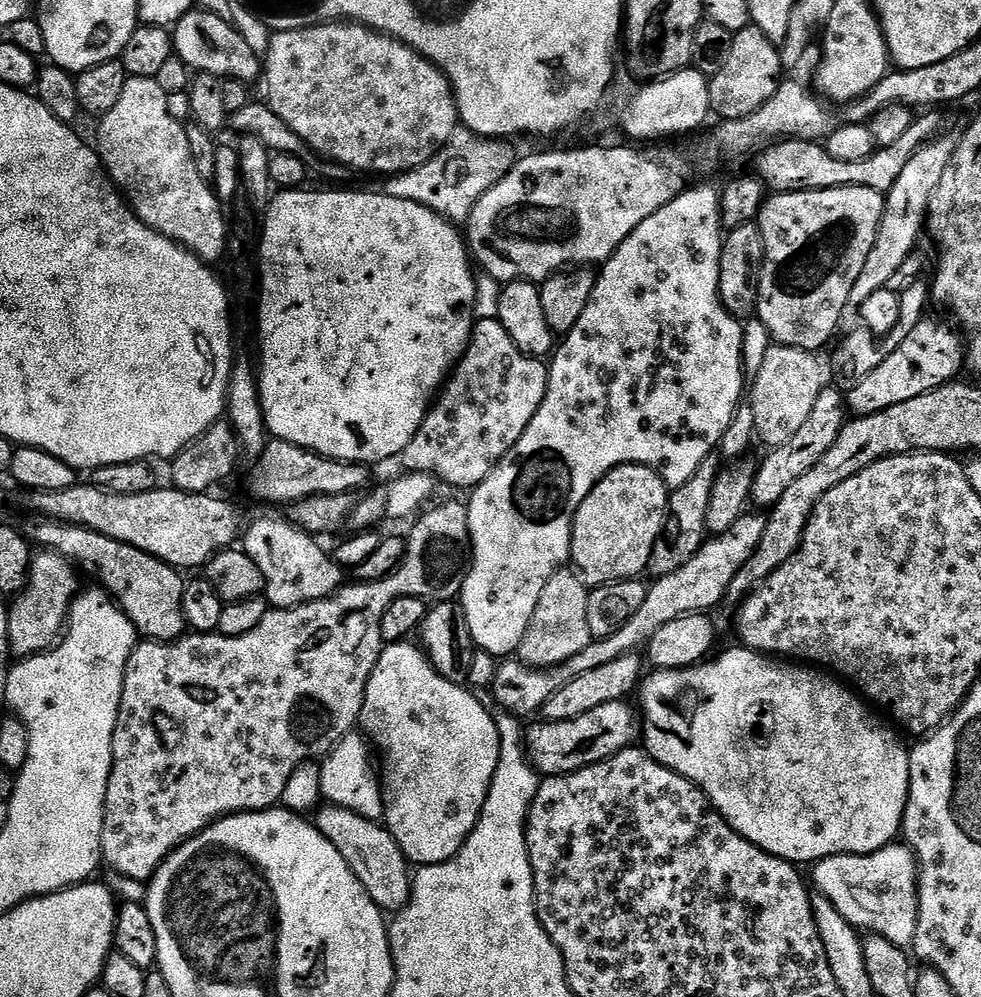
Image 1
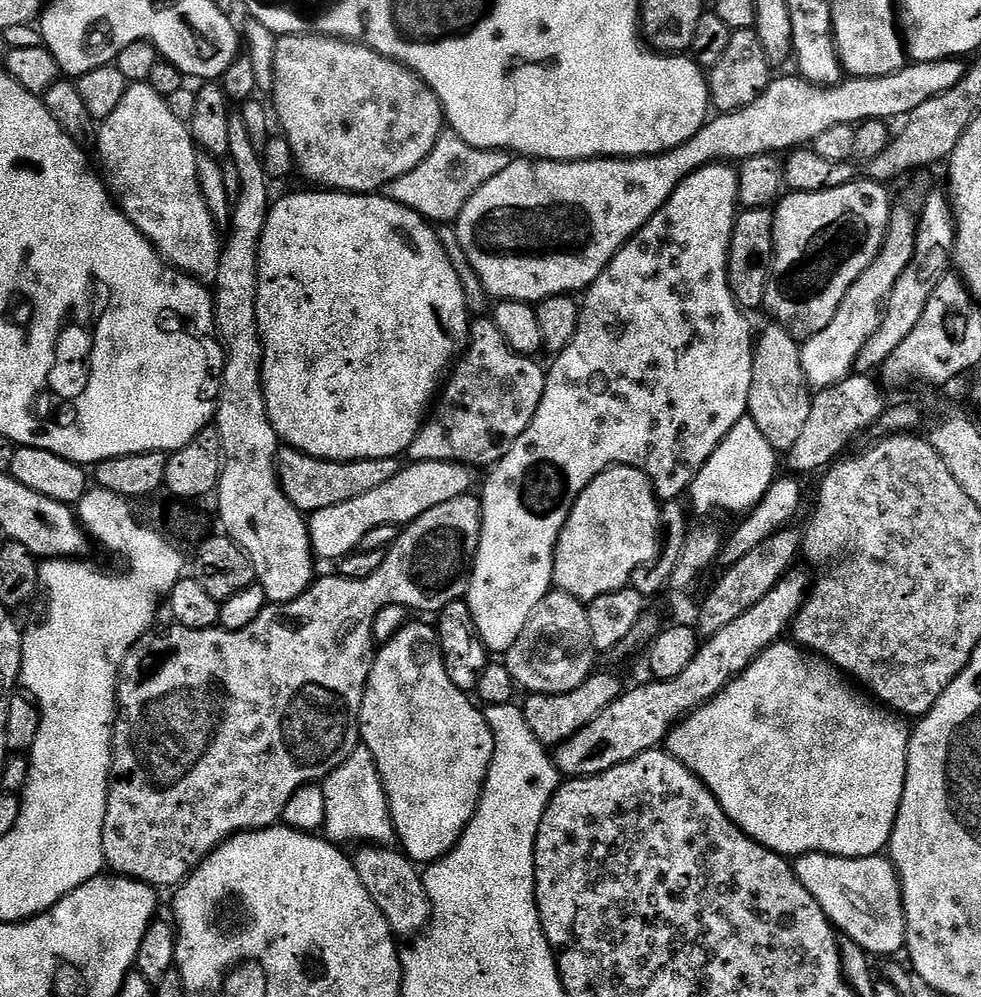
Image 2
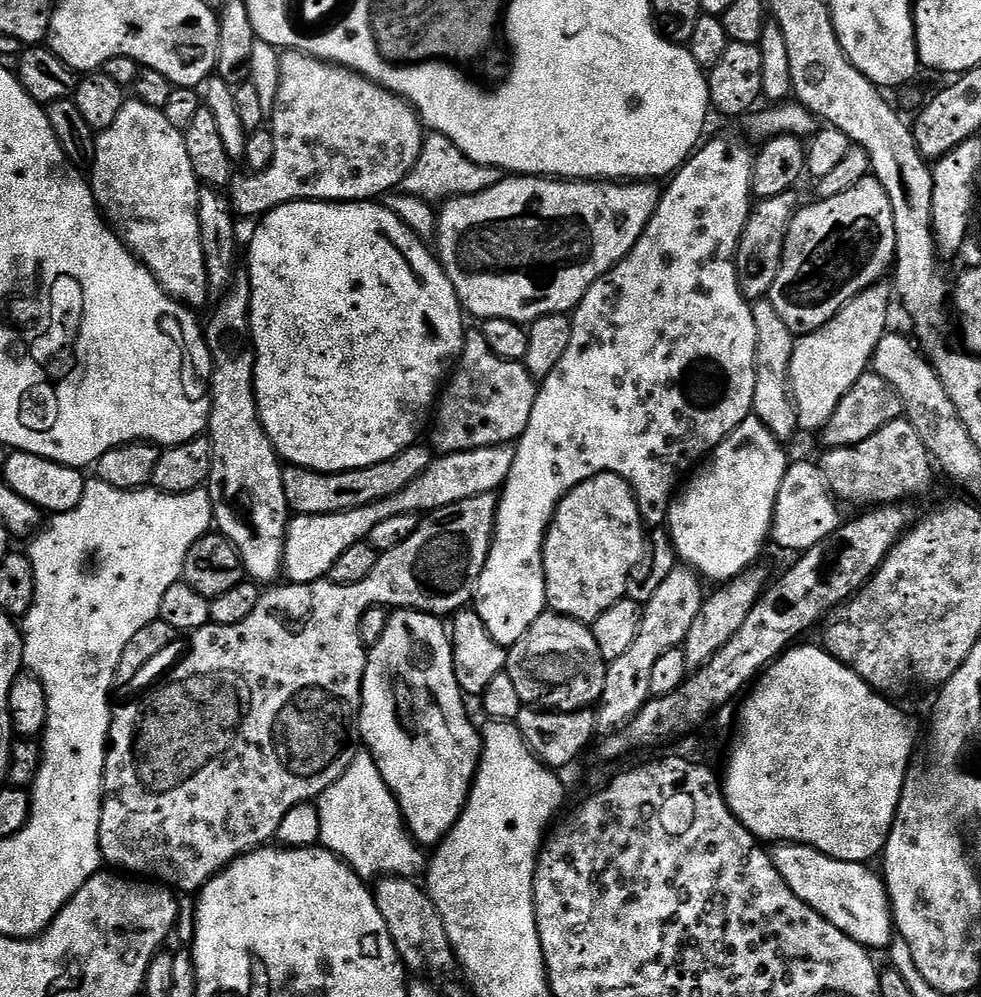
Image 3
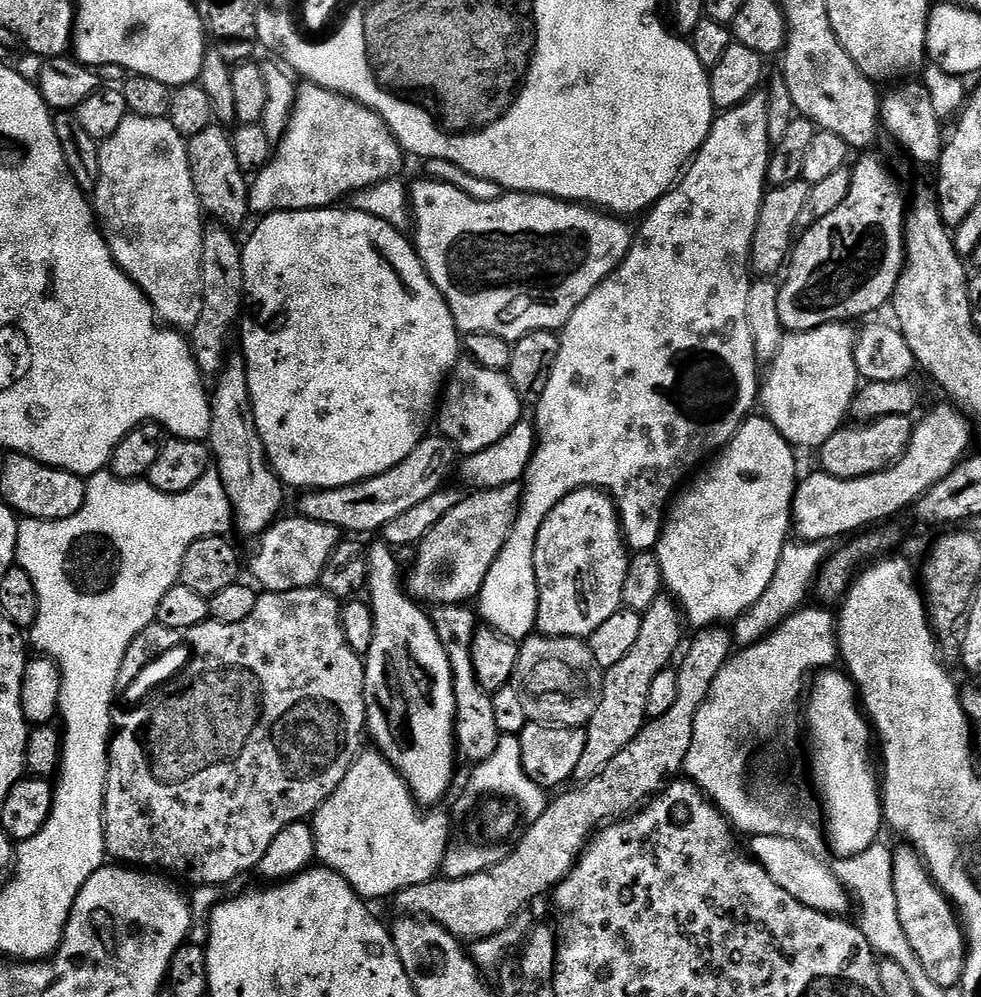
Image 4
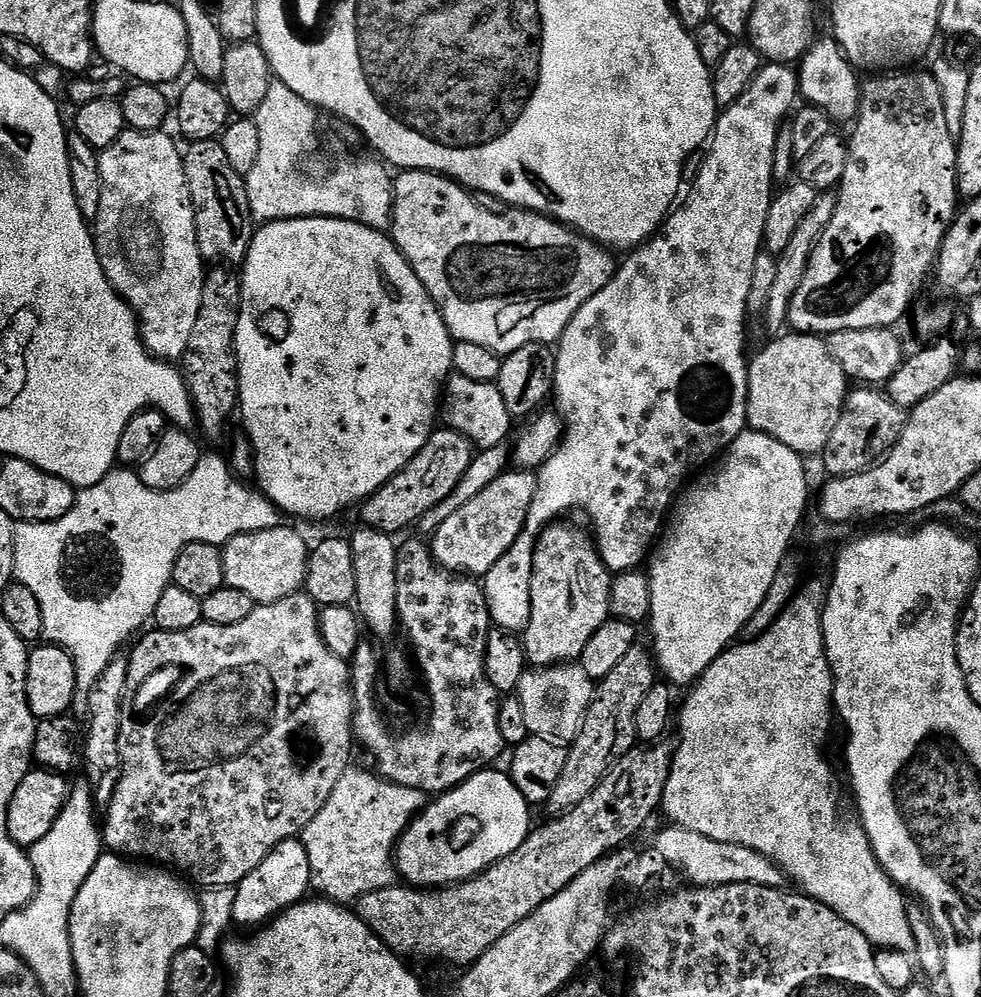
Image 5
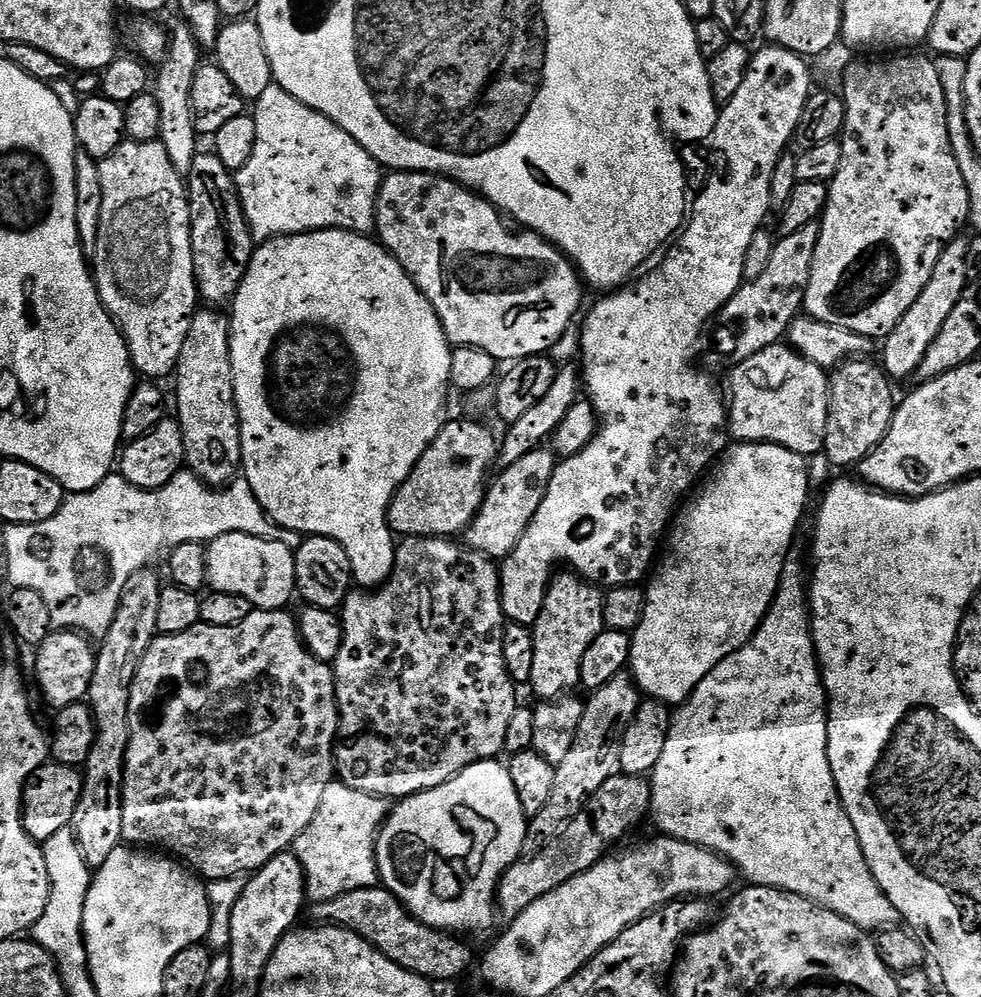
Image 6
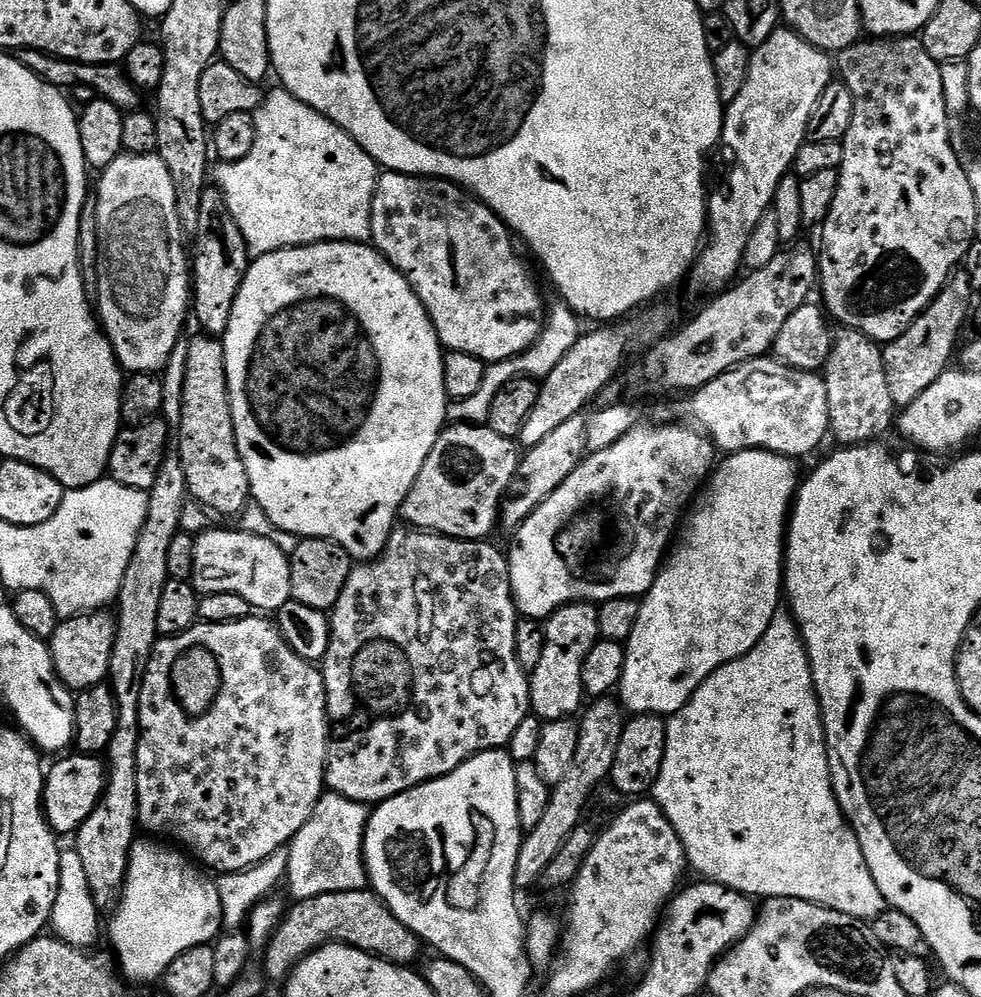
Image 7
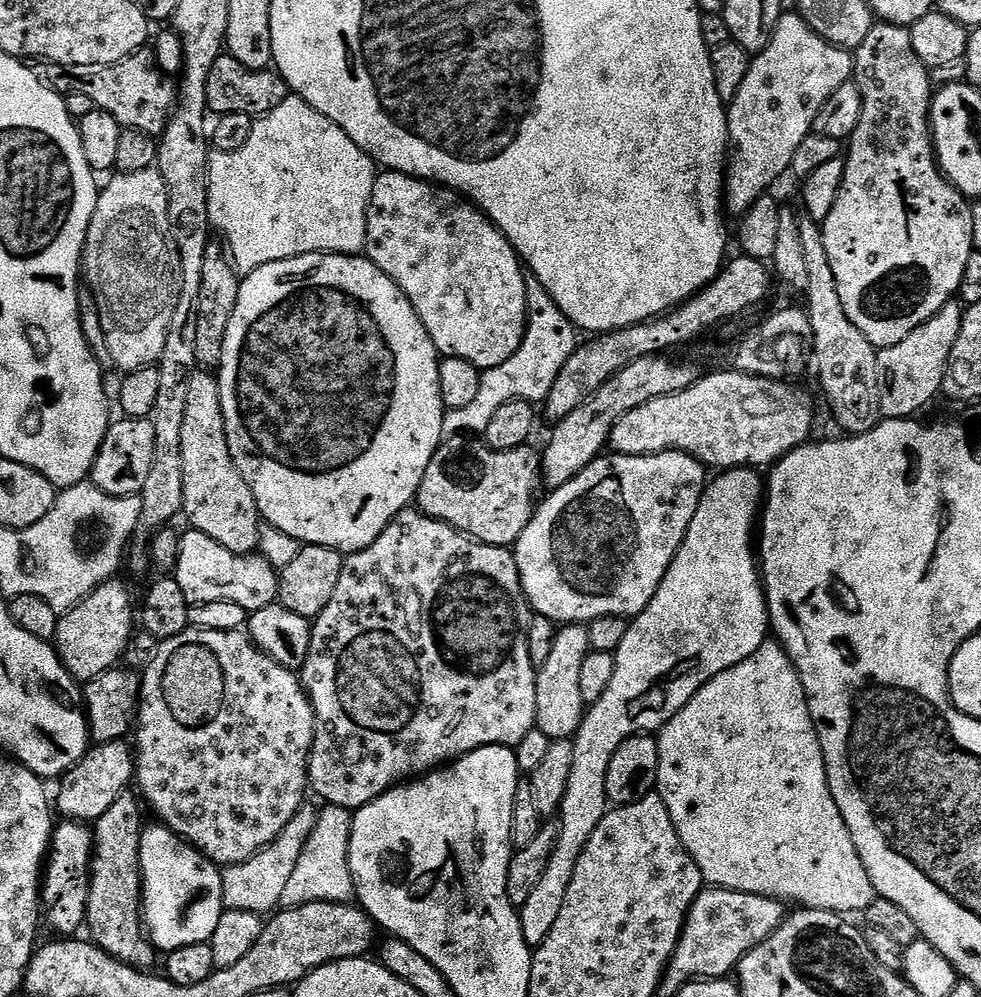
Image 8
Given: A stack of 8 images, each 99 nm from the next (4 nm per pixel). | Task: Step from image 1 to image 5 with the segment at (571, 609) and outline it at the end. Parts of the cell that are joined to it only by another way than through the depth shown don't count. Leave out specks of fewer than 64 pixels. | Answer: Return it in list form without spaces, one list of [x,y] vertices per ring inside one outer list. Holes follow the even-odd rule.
[[[579,663],[551,664],[549,668],[529,667],[518,682],[515,695],[522,702],[522,711],[526,714],[526,726],[534,736],[545,736],[548,740],[571,742],[580,732],[586,714],[592,705],[592,695],[596,684],[580,668]]]

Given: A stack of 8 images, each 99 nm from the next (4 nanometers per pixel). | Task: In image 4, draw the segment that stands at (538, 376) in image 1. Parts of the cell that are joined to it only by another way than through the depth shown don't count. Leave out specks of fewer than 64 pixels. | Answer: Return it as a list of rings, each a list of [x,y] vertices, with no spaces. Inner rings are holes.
[[[461,358],[456,361],[456,366],[442,389],[442,399],[438,404],[438,420],[440,416],[438,432],[456,447],[457,453],[473,456],[494,446],[494,442],[502,442],[502,438],[506,438],[506,434],[510,434],[510,430],[514,430],[514,426],[520,424],[525,415],[524,408],[526,408],[525,401],[520,399],[518,390],[514,390],[514,382],[507,371],[490,370],[474,359]]]

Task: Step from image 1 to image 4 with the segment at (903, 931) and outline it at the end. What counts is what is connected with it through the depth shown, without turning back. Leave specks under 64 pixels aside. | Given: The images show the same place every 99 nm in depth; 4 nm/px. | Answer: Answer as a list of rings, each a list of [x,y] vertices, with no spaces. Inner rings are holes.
[[[753,836],[747,842],[749,843],[747,851],[751,859],[761,864],[766,874],[770,874],[770,878],[774,878],[774,882],[778,882],[778,886],[782,886],[782,890],[790,894],[790,898],[798,898],[798,902],[810,906],[816,912],[847,913],[844,911],[847,910],[848,904],[850,908],[849,893],[836,877],[835,871],[829,865],[827,868],[819,860],[821,857],[817,853],[803,848],[801,844],[790,838],[781,836]]]

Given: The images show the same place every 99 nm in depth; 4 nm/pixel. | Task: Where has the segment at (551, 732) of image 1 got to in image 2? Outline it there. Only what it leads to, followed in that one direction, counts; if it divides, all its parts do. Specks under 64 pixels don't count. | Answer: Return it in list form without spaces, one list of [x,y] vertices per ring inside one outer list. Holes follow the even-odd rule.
[[[799,570],[787,572],[776,583],[774,590],[770,590],[770,594],[766,594],[766,598],[762,598],[762,602],[758,602],[758,606],[750,606],[750,610],[746,610],[746,614],[742,614],[742,618],[734,618],[734,622],[730,622],[730,626],[722,626],[722,630],[718,630],[718,634],[707,637],[696,652],[694,662],[690,662],[690,666],[686,666],[686,670],[682,670],[682,674],[678,674],[678,678],[652,680],[647,682],[648,684],[642,685],[641,688],[634,689],[633,692],[632,689],[625,691],[624,695],[618,697],[614,703],[606,706],[606,710],[602,710],[602,714],[598,714],[598,718],[594,718],[594,722],[590,722],[590,726],[582,726],[582,730],[578,730],[578,734],[574,734],[566,742],[555,745],[554,759],[556,769],[560,771],[561,777],[597,776],[622,762],[630,762],[634,758],[638,758],[638,754],[648,752],[651,748],[660,748],[667,741],[668,733],[676,727],[679,721],[683,720],[685,716],[689,716],[691,712],[695,712],[697,708],[701,708],[703,704],[711,702],[719,692],[724,691],[732,681],[738,679],[766,649],[773,647],[779,641],[776,639],[783,632],[785,635],[791,629],[792,622],[800,613],[800,608],[804,605],[809,591],[809,573],[807,576],[806,573],[799,572]]]

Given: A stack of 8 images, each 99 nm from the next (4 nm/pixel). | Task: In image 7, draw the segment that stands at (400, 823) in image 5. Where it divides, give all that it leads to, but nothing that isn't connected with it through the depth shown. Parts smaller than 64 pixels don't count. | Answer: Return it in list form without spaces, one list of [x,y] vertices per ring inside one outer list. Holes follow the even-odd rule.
[[[328,790],[314,806],[314,814],[298,830],[298,834],[288,845],[288,875],[286,888],[292,891],[293,901],[306,898],[318,898],[318,894],[338,894],[364,888],[369,883],[368,869],[364,867],[364,831],[368,828],[370,808],[367,804],[359,804],[342,794]]]

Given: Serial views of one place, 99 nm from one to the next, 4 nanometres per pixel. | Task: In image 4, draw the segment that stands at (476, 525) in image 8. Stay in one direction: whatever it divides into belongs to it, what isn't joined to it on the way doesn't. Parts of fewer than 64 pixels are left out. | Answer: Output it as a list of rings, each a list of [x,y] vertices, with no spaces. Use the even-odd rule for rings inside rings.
[[[428,434],[418,446],[414,446],[414,450],[410,450],[410,454],[406,454],[402,462],[398,462],[398,466],[374,478],[341,488],[318,488],[305,491],[301,495],[304,497],[300,500],[298,512],[307,520],[329,524],[339,528],[344,534],[379,533],[386,526],[386,522],[391,522],[404,511],[418,506],[418,502],[426,502],[426,498],[430,498],[445,487],[449,483],[448,475],[451,472],[453,475],[457,464],[456,447],[445,436]]]

